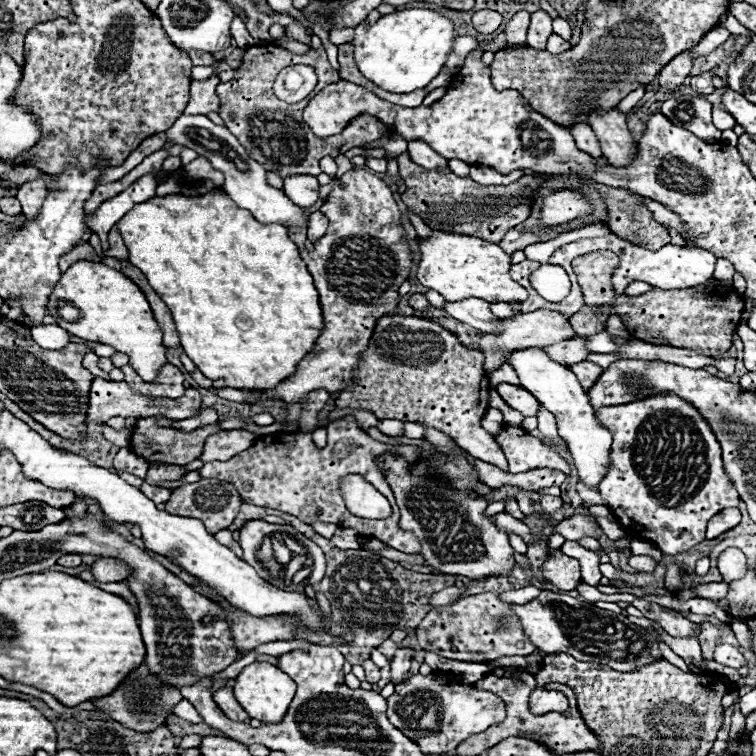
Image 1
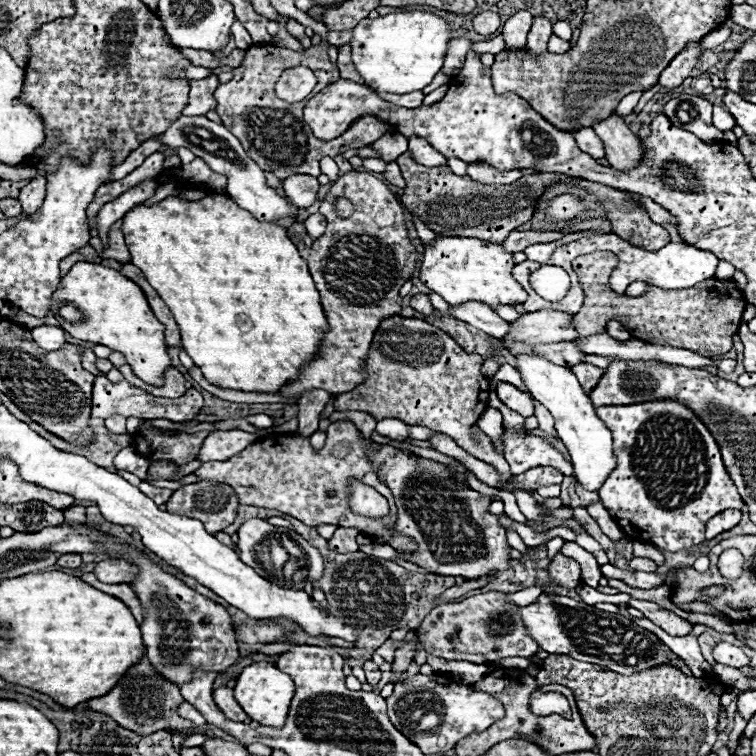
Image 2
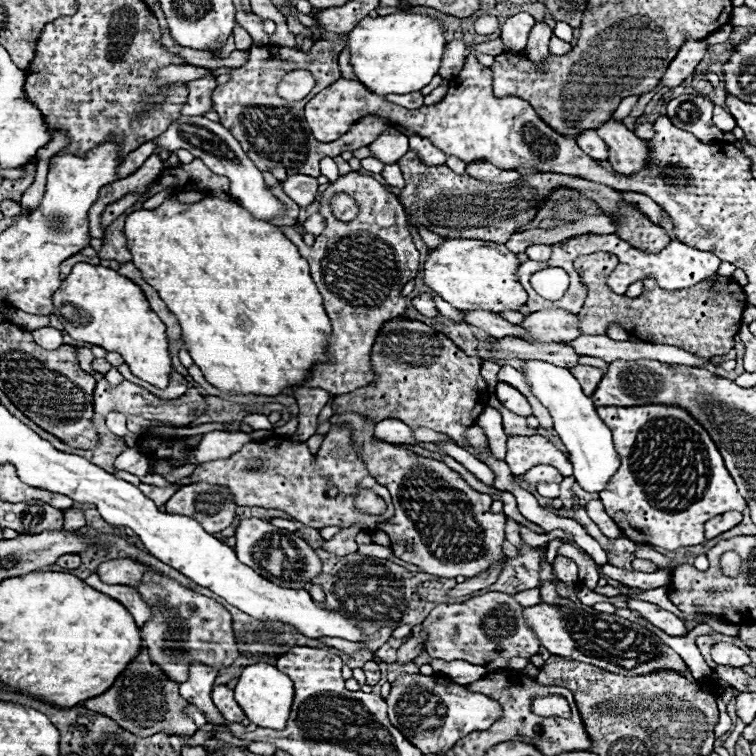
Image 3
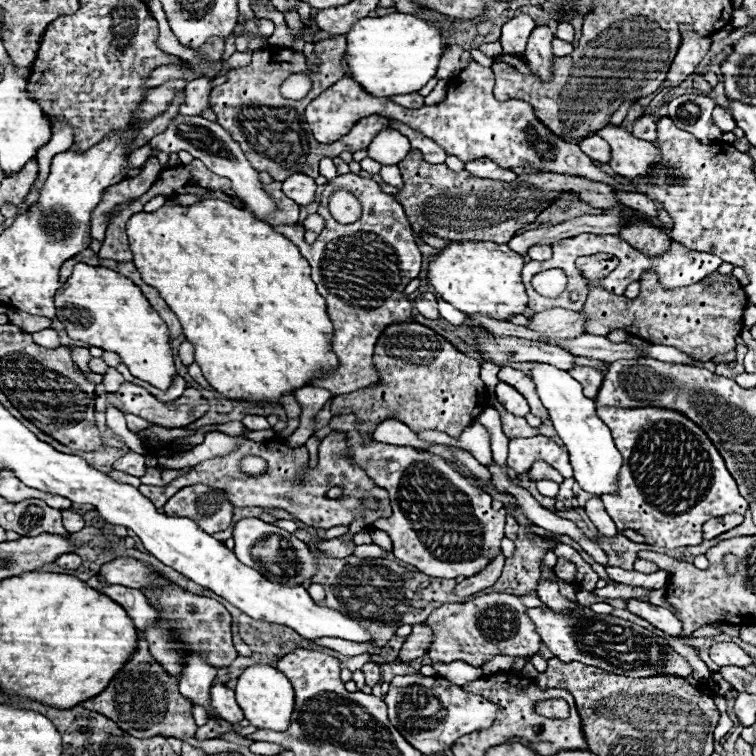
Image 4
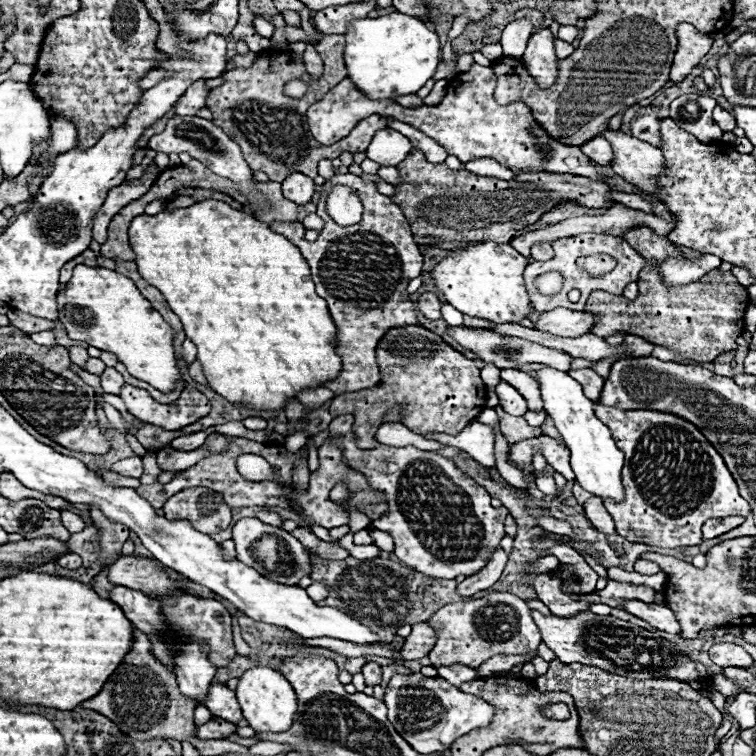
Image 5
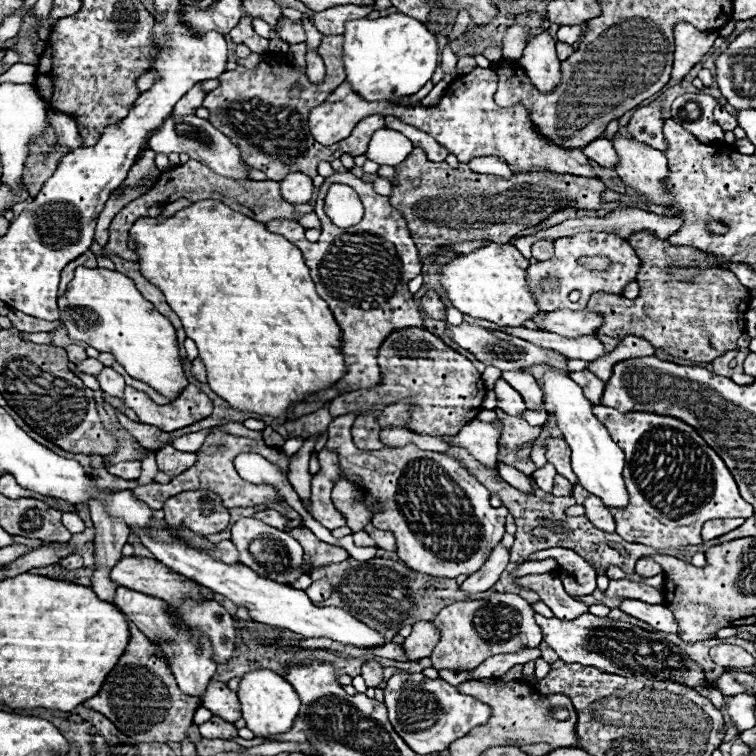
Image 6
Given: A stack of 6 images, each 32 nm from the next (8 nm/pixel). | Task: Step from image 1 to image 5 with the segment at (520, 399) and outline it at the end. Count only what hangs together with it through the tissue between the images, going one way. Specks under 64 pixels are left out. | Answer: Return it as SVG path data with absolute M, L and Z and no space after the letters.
M498 382L496 394L498 394L500 406L504 408L504 412L508 412L508 414L512 414L512 416L524 416L524 412L528 410L528 408L526 408L526 400L524 400L510 384Z

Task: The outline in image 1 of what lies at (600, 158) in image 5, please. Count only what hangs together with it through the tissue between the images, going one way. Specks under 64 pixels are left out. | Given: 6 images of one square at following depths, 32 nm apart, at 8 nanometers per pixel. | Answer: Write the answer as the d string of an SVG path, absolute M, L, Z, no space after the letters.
M576 124L570 128L574 140L576 140L576 146L584 152L588 152L592 158L600 158L602 156L602 150L600 150L600 142L598 138L594 136L592 128L586 126L586 124Z

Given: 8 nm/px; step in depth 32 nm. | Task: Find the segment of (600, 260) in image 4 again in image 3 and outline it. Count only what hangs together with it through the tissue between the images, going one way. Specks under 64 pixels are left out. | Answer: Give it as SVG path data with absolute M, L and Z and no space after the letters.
M596 252L576 258L574 268L578 270L588 288L584 308L578 312L582 334L606 334L608 328L616 324L644 342L678 346L704 360L726 354L734 348L734 336L742 326L740 320L746 308L746 296L733 277L722 277L716 273L710 279L690 288L667 292L642 292L638 298L626 298L614 294L606 286L606 278L616 266L618 258L608 252Z

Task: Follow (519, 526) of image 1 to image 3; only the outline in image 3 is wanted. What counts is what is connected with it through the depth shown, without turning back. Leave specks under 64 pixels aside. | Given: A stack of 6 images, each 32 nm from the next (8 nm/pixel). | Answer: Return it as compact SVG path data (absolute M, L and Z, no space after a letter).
M520 526L520 534L522 534L522 538L524 538L528 544L532 544L532 546L542 546L542 544L546 544L546 542L554 540L554 538L560 538L560 532L550 532L550 534L536 534L536 532L528 530L526 526Z

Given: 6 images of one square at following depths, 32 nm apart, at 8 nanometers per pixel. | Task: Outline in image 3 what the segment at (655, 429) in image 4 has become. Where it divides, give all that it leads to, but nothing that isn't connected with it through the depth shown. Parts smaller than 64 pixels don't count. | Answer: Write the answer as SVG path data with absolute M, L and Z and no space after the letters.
M600 406L598 416L604 416L606 426L614 434L614 444L620 446L620 468L614 474L614 482L600 494L608 514L614 518L622 532L630 528L638 534L624 534L638 544L652 544L666 550L676 550L684 546L696 546L704 542L704 522L716 514L728 510L744 512L746 502L738 494L738 488L728 474L724 460L714 446L708 432L682 408L676 406Z

